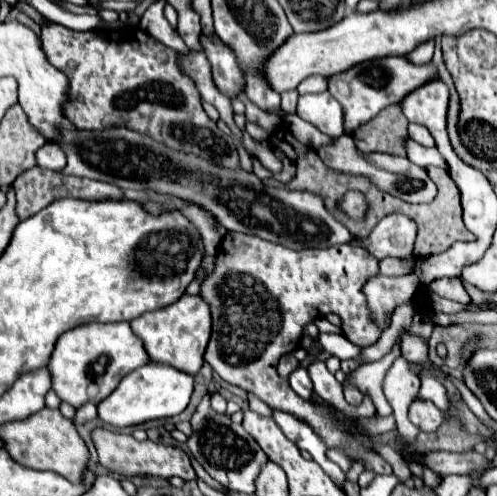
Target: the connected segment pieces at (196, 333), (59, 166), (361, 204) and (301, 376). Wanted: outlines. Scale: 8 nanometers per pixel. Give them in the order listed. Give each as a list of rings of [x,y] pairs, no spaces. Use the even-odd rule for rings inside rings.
[[[183,295],[179,301],[175,301],[165,309],[145,313],[133,319],[131,327],[141,337],[145,351],[153,361],[173,365],[189,375],[195,375],[201,369],[203,353],[211,337],[211,313],[209,313],[209,303],[203,301],[199,295],[197,297]]]
[[[47,143],[45,147],[41,147],[37,151],[37,165],[45,167],[45,169],[53,169],[53,171],[63,171],[63,167],[65,167],[65,153],[57,145]]]
[[[349,191],[341,201],[341,209],[351,219],[361,219],[361,217],[365,217],[365,211],[367,211],[365,197],[361,197],[361,193],[357,193],[357,191]]]
[[[297,367],[291,375],[289,375],[289,383],[293,387],[293,391],[303,397],[303,399],[311,399],[313,397],[313,381],[309,377],[307,367]]]

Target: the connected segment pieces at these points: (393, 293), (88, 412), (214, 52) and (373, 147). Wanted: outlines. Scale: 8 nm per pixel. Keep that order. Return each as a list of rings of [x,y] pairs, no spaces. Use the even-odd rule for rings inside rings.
[[[377,275],[365,285],[365,295],[375,321],[385,329],[385,317],[391,309],[405,303],[415,293],[415,275],[405,277],[383,277]]]
[[[85,403],[77,409],[77,415],[75,415],[75,421],[77,423],[85,423],[85,421],[91,421],[97,417],[97,405],[93,403]]]
[[[201,37],[201,43],[207,51],[207,59],[211,63],[213,69],[213,81],[215,85],[227,95],[227,97],[235,97],[239,91],[243,91],[243,75],[241,69],[235,61],[235,55],[229,47],[225,47],[219,37]]]
[[[391,105],[383,109],[373,121],[367,121],[353,133],[355,145],[363,153],[381,153],[385,151],[385,137],[399,137],[407,135],[407,119],[401,111],[401,105]]]

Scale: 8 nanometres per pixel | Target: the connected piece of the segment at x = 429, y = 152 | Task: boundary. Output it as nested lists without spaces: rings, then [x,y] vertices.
[[[413,139],[407,141],[407,157],[419,167],[435,165],[435,167],[441,167],[441,169],[449,171],[447,169],[447,161],[441,157],[441,153],[437,149],[427,149],[427,147],[419,145],[419,143],[415,143]]]

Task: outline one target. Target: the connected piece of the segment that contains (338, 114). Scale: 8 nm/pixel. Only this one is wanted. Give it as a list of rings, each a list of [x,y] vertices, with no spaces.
[[[329,91],[299,96],[297,115],[329,137],[343,135],[343,109]]]

